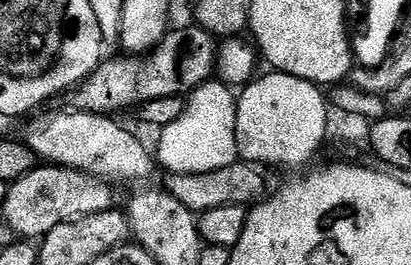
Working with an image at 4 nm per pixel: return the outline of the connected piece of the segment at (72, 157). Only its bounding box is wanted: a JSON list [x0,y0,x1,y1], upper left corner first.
[25,109,157,182]

